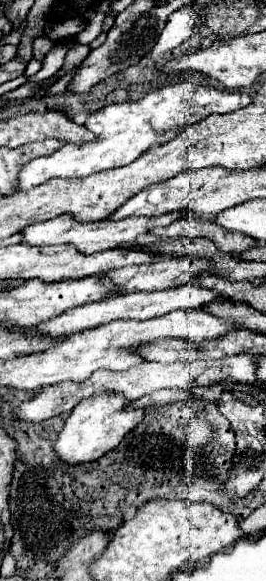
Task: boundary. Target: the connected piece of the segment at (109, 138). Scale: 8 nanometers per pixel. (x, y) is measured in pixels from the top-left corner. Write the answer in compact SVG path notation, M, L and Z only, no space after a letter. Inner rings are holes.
M182 81L176 85L162 87L144 95L140 101L128 103L114 103L106 105L104 109L90 113L84 127L98 135L92 143L62 143L58 151L46 157L32 159L26 167L20 169L16 177L16 191L30 191L30 187L42 185L52 177L88 177L92 173L104 169L116 169L122 165L132 163L142 151L150 149L152 145L162 145L174 137L174 133L182 131L192 123L202 121L212 113L230 113L250 103L248 93L242 91L218 91L212 87L194 85L192 81Z

